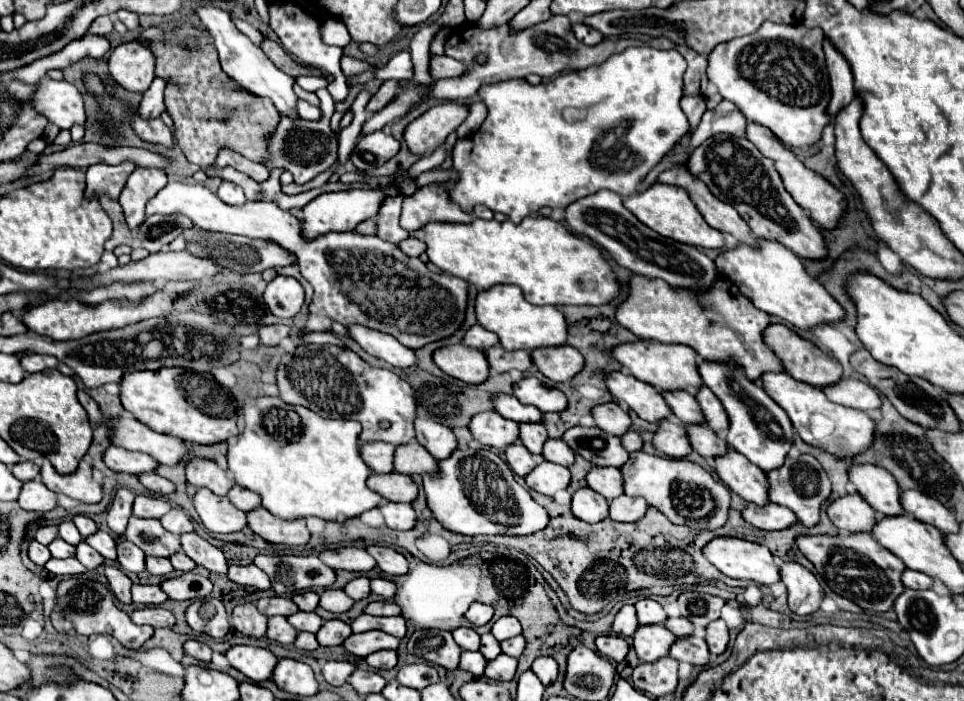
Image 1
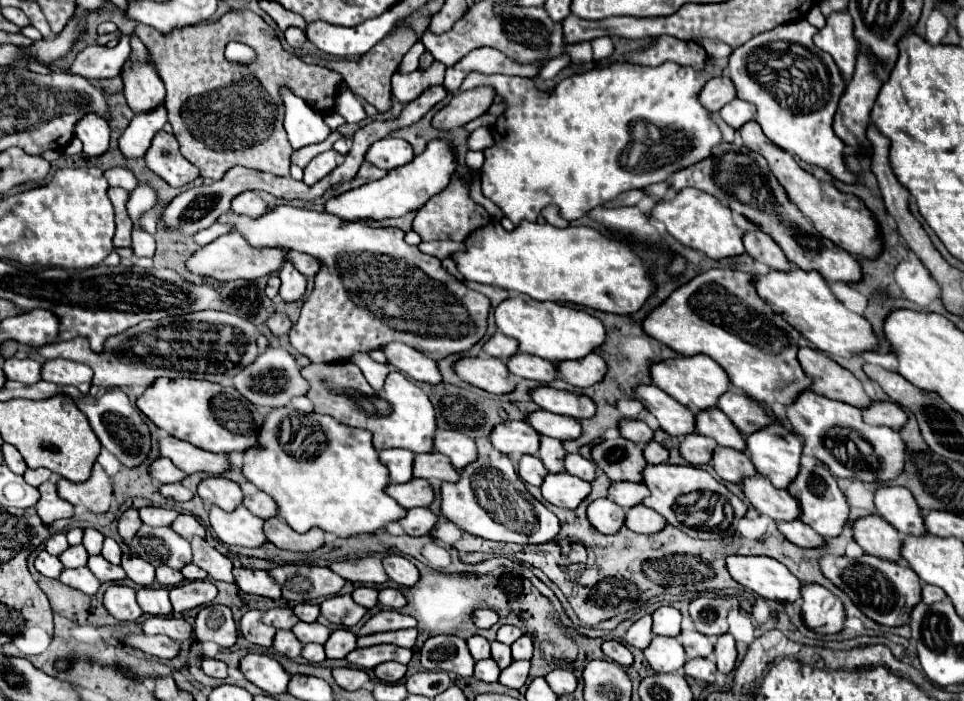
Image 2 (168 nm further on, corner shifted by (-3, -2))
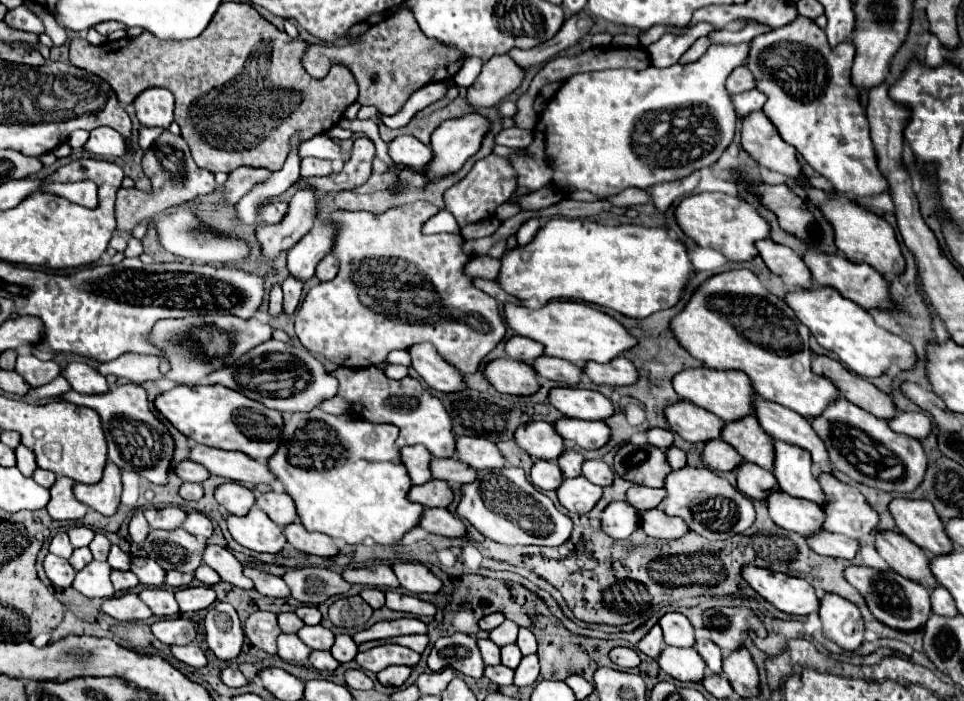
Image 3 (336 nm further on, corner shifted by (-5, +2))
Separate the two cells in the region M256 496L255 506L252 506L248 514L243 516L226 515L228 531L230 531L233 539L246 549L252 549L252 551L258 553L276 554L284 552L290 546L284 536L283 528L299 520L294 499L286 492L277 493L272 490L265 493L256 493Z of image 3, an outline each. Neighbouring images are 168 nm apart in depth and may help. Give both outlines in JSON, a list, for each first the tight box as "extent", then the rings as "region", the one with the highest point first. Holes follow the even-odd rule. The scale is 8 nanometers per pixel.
[{"extent":[255,490,299,528],"region":[[[271,490],[265,493],[256,493],[256,496],[255,507],[262,509],[280,527],[284,528],[284,526],[299,520],[294,499],[288,493],[277,493]]]},{"extent":[226,506,290,553],"region":[[[252,506],[243,516],[226,515],[228,531],[235,541],[258,553],[281,553],[290,548],[283,528],[274,523],[262,509]]]}]

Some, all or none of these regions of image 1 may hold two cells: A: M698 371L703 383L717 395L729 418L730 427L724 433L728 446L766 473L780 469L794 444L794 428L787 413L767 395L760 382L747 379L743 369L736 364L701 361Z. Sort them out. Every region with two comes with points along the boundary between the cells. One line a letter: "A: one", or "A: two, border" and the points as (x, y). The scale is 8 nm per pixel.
A: one

